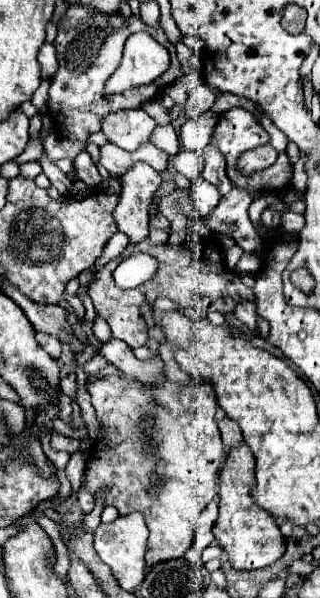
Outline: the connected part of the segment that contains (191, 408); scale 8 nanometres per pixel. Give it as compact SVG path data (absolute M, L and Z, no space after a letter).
M112 375L108 379L102 379L102 381L94 381L94 383L88 383L88 393L92 397L92 407L96 409L96 417L102 425L102 431L104 431L104 439L106 439L106 445L108 449L106 451L92 451L90 453L90 461L88 461L88 469L86 469L86 475L84 475L84 485L96 495L98 489L102 485L106 485L110 491L104 499L104 505L114 505L118 509L120 515L128 515L128 513L134 513L134 511L140 511L146 519L146 525L150 529L150 537L148 537L148 547L146 547L146 565L152 567L154 563L160 563L160 561L166 561L166 559L176 559L176 557L184 557L184 553L188 551L190 543L192 543L192 531L194 531L194 525L196 525L196 519L200 515L200 511L212 501L212 497L216 495L216 487L218 487L218 465L224 461L224 453L222 453L222 439L220 439L220 431L218 431L218 423L214 419L216 415L216 409L218 409L218 403L216 403L216 395L214 395L214 389L210 383L188 383L188 385L176 385L172 381L164 381L156 387L142 387L138 381L132 381L132 379L126 379L122 375Z

